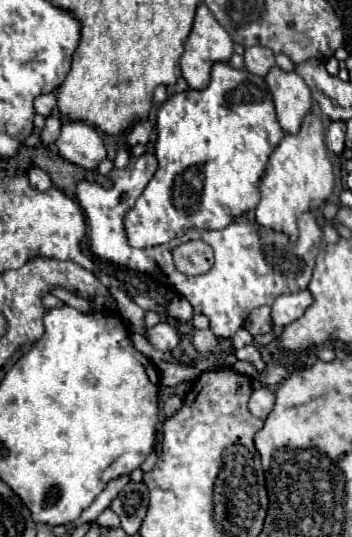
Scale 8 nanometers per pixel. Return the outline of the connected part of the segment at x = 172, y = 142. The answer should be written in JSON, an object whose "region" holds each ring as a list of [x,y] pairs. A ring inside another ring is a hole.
{"region":[[[215,63],[211,69],[211,83],[205,89],[175,93],[157,113],[155,157],[159,169],[145,187],[145,201],[141,193],[135,207],[125,217],[129,243],[133,247],[155,247],[181,237],[191,227],[223,229],[241,213],[253,211],[261,197],[259,183],[267,171],[269,157],[283,135],[265,79],[259,75],[253,77],[247,71],[237,71],[227,63]]]}

